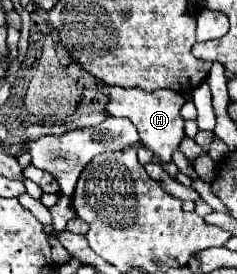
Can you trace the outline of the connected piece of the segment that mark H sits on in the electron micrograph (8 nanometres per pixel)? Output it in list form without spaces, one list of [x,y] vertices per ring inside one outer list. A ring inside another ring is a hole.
[[[100,86],[110,102],[106,104],[106,114],[130,118],[140,134],[140,142],[152,150],[154,158],[160,162],[172,162],[172,154],[178,148],[184,134],[184,120],[180,118],[180,106],[184,104],[184,94],[174,90],[156,90],[146,92],[140,88],[120,88],[120,86]]]

